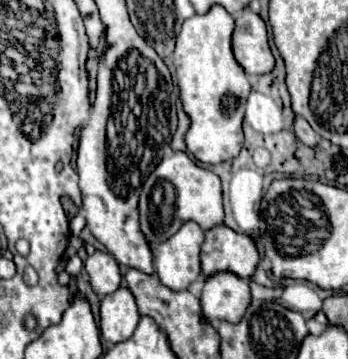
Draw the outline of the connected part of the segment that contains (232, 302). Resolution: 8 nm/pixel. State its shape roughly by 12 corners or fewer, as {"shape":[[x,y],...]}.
{"shape":[[206,279],[206,323],[238,323],[250,305],[248,281]]}

